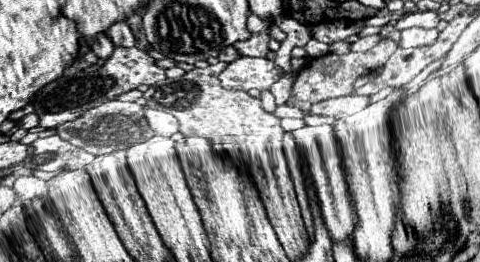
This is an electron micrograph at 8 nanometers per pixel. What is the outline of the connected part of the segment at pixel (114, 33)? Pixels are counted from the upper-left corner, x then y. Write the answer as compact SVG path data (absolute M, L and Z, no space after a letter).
M116 22L108 28L108 36L114 42L114 46L124 46L124 48L132 48L134 46L134 34L128 28L126 22Z

